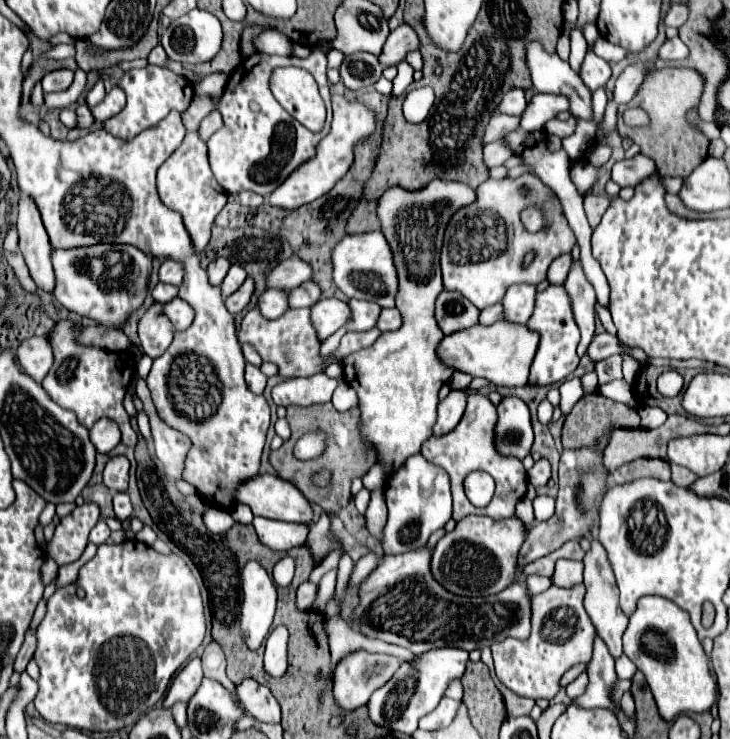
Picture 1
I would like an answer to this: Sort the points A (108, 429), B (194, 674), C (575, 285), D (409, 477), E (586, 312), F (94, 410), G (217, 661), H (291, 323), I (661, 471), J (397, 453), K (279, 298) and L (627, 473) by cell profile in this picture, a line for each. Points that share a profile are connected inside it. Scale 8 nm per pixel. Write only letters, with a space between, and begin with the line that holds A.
A
B
C E
D
F
G
H
I L
J
K

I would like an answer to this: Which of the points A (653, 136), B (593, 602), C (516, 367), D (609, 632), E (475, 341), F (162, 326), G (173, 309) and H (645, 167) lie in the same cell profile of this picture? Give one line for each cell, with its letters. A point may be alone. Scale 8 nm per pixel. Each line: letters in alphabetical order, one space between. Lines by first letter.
A
B D
C E
F
G
H

